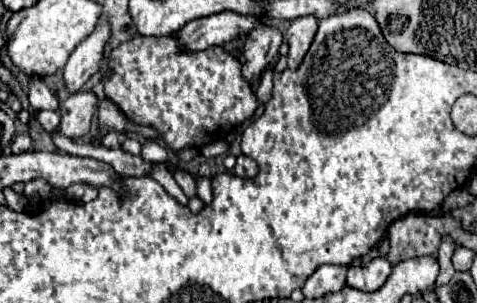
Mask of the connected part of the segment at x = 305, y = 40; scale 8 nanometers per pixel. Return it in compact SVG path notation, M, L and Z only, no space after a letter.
M303 16L291 22L289 30L287 30L287 42L289 42L289 54L287 54L287 62L291 70L297 70L297 66L303 62L303 56L307 54L315 32L317 32L317 24L319 20L313 16Z

